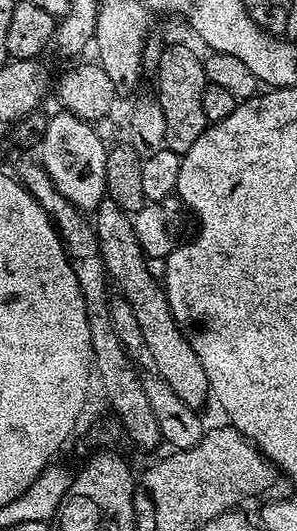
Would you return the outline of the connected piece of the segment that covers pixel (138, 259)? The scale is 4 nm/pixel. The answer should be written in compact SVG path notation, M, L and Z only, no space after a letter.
M103 198L93 212L93 222L97 241L101 249L103 264L110 282L119 286L118 294L132 306L133 314L145 337L145 345L153 355L154 372L160 379L185 401L185 405L199 409L209 399L211 386L209 377L205 377L205 365L201 365L201 357L193 353L193 345L187 340L187 332L179 326L169 309L166 290L160 282L149 273L148 258L143 254L141 241L137 241L136 224L131 224L132 216L117 205L117 201Z

